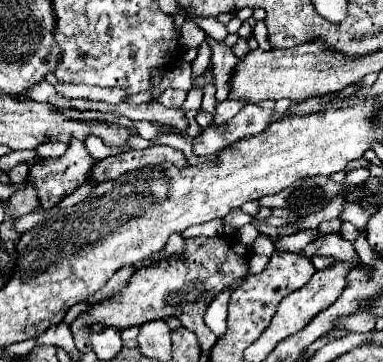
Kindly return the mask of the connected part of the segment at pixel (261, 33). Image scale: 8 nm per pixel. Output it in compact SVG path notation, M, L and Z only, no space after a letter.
M257 21L255 27L253 27L253 37L257 39L259 47L261 49L269 49L269 43L267 43L267 27L263 21Z

